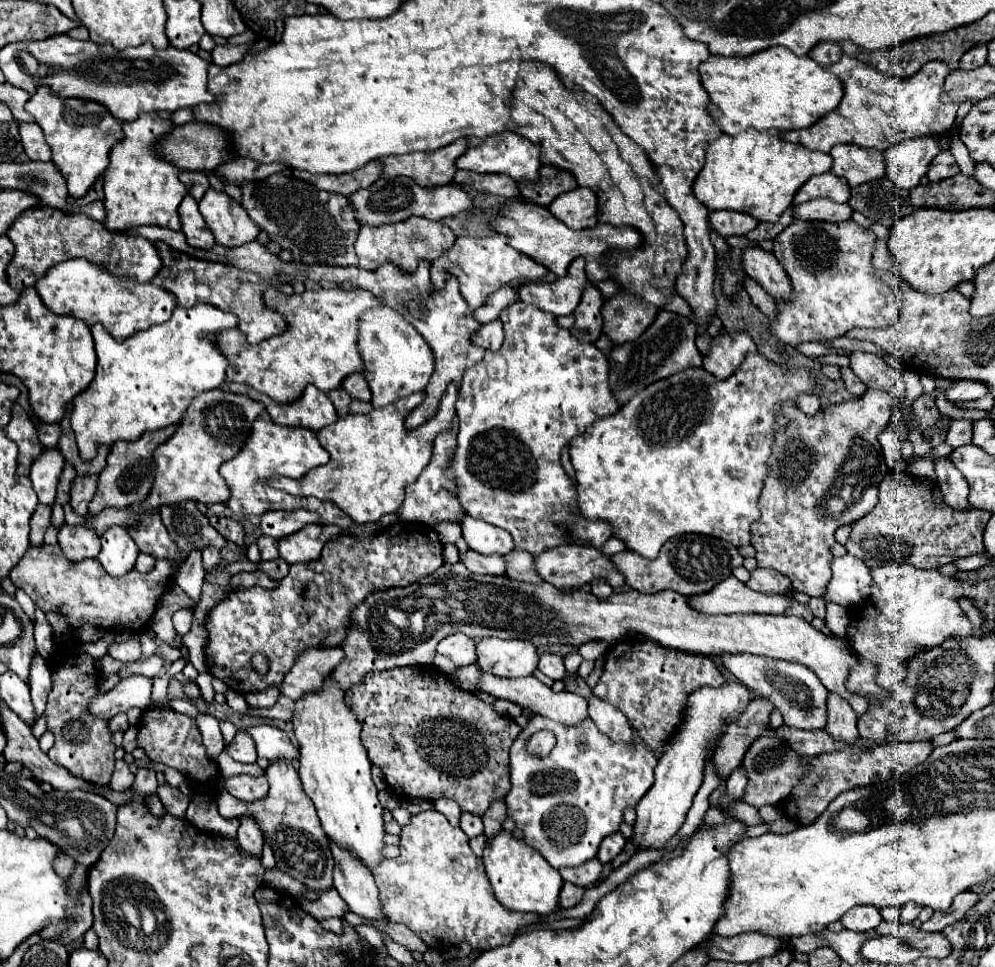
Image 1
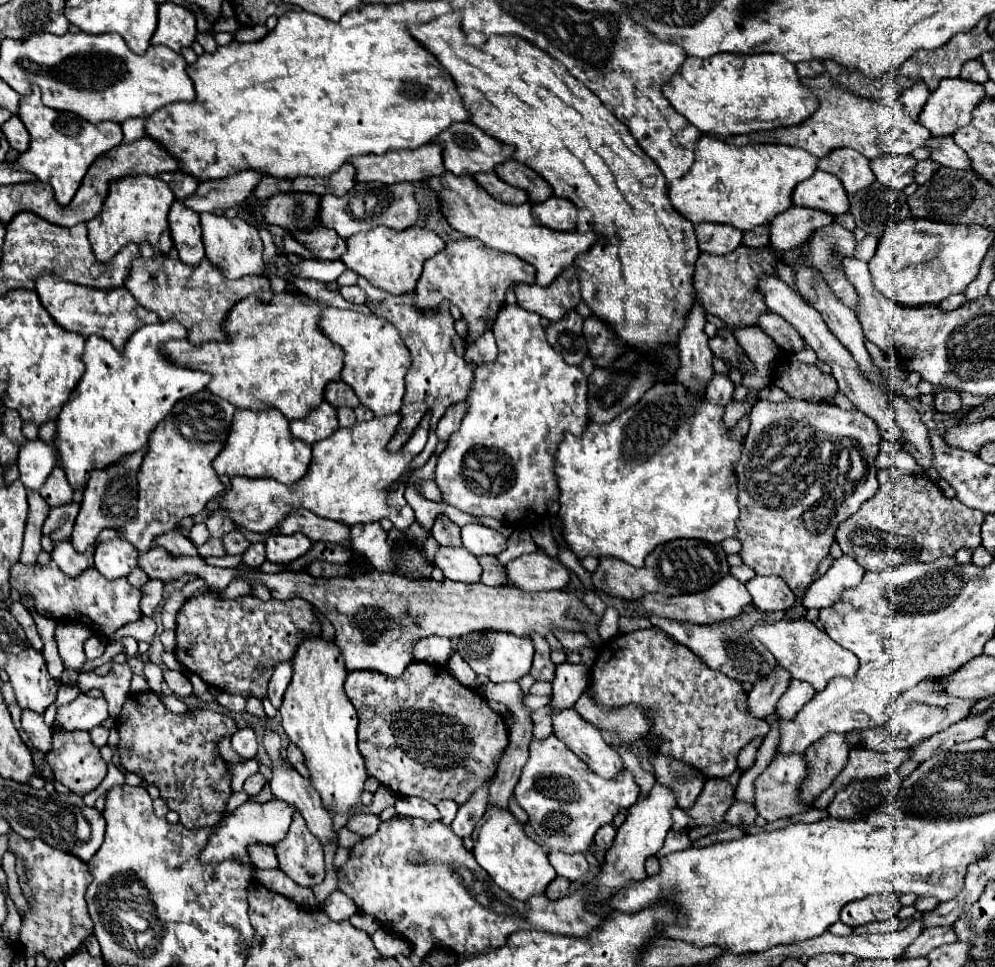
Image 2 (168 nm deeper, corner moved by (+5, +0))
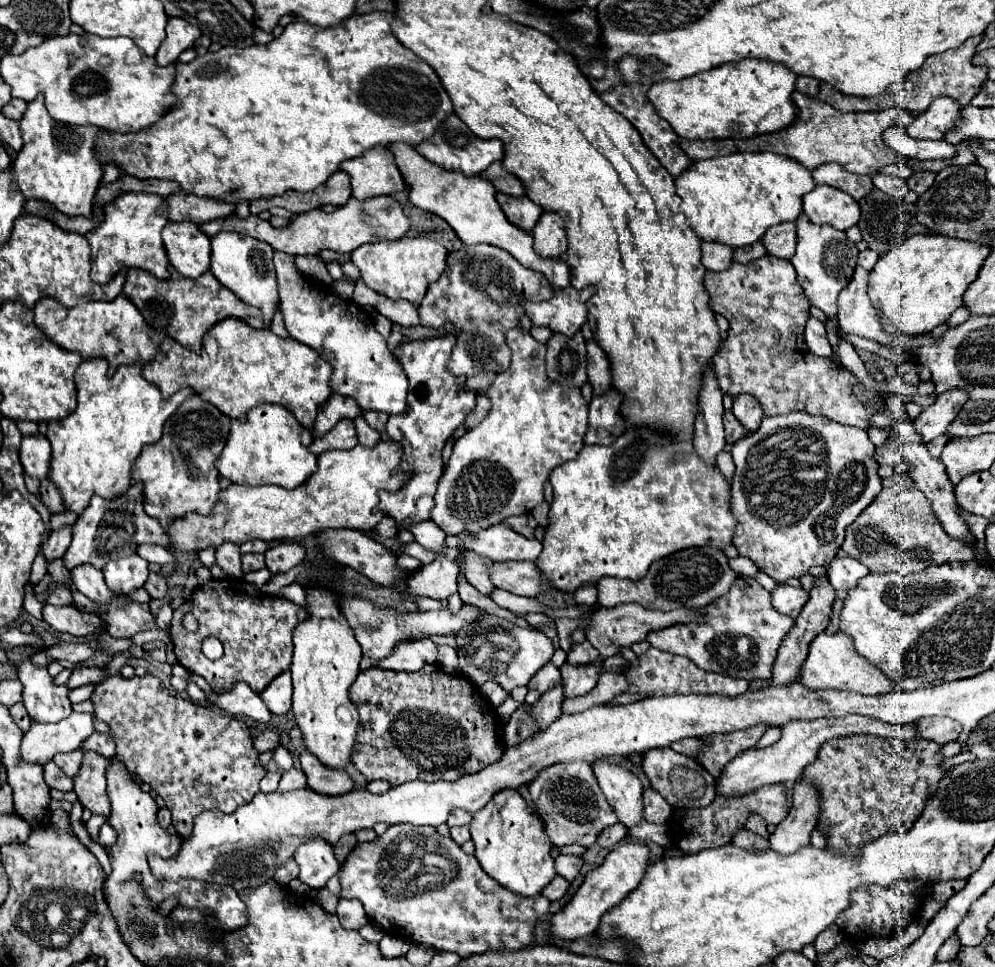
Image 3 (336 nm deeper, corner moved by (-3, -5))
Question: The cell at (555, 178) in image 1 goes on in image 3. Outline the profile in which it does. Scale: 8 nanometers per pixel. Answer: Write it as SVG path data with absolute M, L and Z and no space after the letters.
M493 162L485 172L479 174L485 180L491 180L497 192L503 192L507 196L525 196L523 184L517 180L517 176L513 176L511 172L503 170L501 162Z

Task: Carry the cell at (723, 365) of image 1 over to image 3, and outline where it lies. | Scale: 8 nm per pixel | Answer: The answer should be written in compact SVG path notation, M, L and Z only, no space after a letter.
M733 412L723 414L723 426L725 426L725 438L729 444L733 444L737 438L743 438L747 430L739 424L739 420L733 416Z

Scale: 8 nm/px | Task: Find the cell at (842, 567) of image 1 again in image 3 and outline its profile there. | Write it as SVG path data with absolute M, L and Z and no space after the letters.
M843 554L835 556L827 570L829 582L833 584L835 590L851 590L867 574L869 574L869 568L865 568L859 560Z

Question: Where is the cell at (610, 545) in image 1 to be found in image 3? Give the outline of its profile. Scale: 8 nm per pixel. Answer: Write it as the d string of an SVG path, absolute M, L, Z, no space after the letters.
M583 586L575 592L573 596L575 604L585 604L585 606L595 606L597 604L597 590L593 586Z

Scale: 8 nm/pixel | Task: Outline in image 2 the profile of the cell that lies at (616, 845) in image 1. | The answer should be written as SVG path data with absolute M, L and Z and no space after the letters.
M605 825L605 827L601 827L601 829L597 831L597 835L595 835L595 845L597 845L599 849L607 851L607 849L611 847L613 839L615 839L615 827L613 827L613 825Z

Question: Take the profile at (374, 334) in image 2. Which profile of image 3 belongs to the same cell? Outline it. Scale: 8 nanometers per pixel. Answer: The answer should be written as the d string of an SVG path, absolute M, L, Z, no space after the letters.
M285 252L273 254L273 264L279 282L281 312L287 332L301 344L313 348L325 362L331 364L331 390L341 396L349 396L357 406L365 410L377 410L387 414L401 414L407 406L407 378L401 372L399 362L387 348L385 338L375 330L373 318L365 314L353 300L339 298L329 286L317 286L313 280L299 274L293 256Z

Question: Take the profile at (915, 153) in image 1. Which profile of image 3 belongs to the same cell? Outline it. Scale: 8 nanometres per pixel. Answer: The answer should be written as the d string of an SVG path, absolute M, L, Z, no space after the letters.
M875 174L873 176L873 184L875 188L879 188L881 192L893 196L893 198L905 198L905 194L909 192L907 190L907 184L897 178L897 176L885 176L885 174Z

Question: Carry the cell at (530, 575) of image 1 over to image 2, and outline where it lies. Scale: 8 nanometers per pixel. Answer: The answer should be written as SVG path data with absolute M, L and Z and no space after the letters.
M483 555L479 557L479 563L483 567L483 575L481 575L481 583L485 585L505 585L509 583L509 577L505 575L505 565L501 565L497 561L497 557L493 555Z

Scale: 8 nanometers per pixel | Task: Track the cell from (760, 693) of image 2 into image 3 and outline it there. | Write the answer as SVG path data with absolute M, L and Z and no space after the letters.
M819 576L815 580L815 586L809 590L809 596L811 598L809 598L807 606L803 608L803 612L795 620L795 626L791 628L789 636L785 638L785 642L779 650L779 656L777 656L777 662L775 662L775 668L773 668L773 684L789 684L789 682L795 682L799 678L799 670L801 670L805 658L807 658L807 650L809 650L811 640L829 626L831 606L833 606L833 600L835 600L835 588L829 584L827 576Z

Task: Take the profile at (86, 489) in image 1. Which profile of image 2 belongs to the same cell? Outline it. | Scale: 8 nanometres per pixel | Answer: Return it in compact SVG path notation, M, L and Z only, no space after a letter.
M67 503L61 507L53 507L43 525L43 533L49 535L53 541L71 537L77 513L79 513L79 503Z

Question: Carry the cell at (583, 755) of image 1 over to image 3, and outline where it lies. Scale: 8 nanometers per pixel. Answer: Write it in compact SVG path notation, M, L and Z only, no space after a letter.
M577 760L545 768L529 784L529 792L533 798L533 806L537 814L543 818L545 830L555 846L567 846L567 844L589 846L597 840L599 832L605 826L617 824L617 816L611 810L609 802L605 800L593 774L593 768L587 762Z

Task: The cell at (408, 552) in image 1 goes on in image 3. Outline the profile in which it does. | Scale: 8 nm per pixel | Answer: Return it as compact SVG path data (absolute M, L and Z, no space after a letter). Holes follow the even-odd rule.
M209 580L197 586L193 596L173 612L169 634L173 640L175 656L179 654L179 664L189 672L203 676L213 690L219 692L231 688L235 682L247 682L255 692L261 692L275 676L289 670L293 650L291 634L303 618L307 618L305 608L293 604L287 598L271 596L263 590L251 588L243 580ZM187 612L191 612L199 622L199 630L195 634L185 632L181 626L181 620ZM207 636L221 640L225 648L221 660L211 662L201 652L201 642Z

